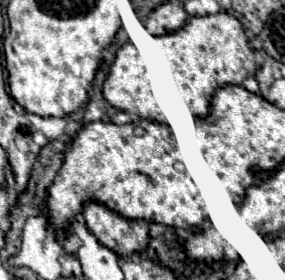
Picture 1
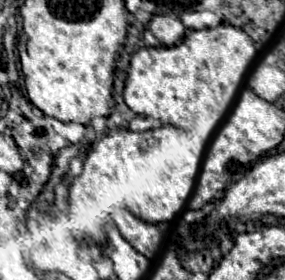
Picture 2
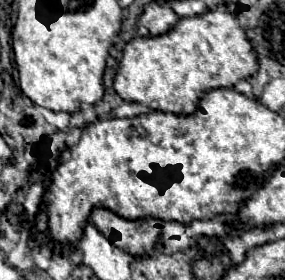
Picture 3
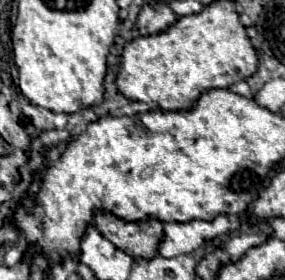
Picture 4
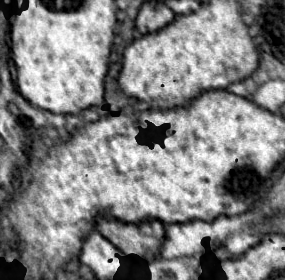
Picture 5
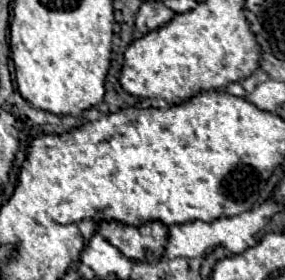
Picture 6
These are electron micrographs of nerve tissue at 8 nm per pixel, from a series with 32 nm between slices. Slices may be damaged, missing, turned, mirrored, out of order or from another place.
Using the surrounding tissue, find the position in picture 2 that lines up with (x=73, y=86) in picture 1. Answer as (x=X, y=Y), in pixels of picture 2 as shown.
(x=92, y=92)

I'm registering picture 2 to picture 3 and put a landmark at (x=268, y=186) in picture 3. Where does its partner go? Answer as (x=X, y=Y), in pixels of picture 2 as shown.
(x=255, y=173)

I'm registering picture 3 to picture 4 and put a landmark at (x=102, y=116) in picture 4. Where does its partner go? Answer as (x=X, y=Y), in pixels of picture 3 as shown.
(x=102, y=116)

